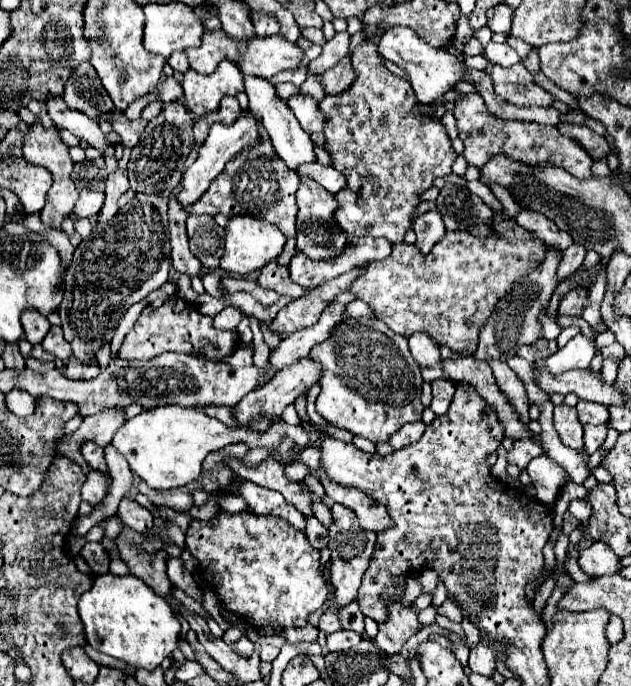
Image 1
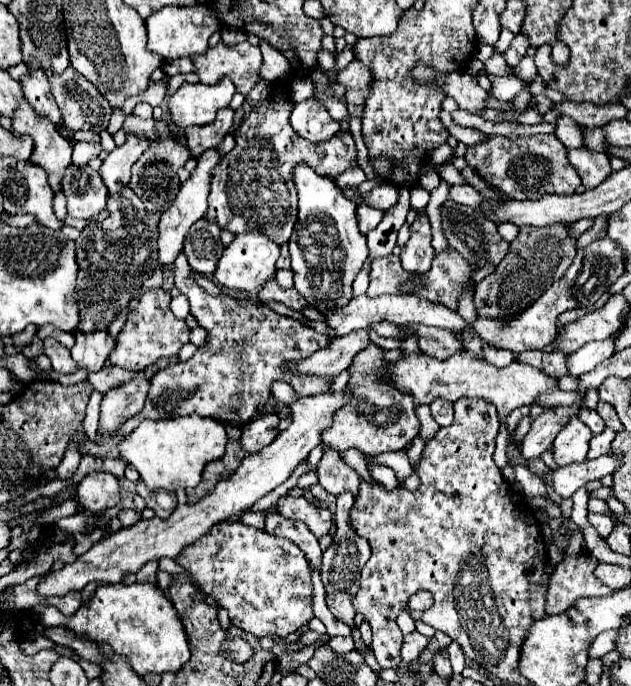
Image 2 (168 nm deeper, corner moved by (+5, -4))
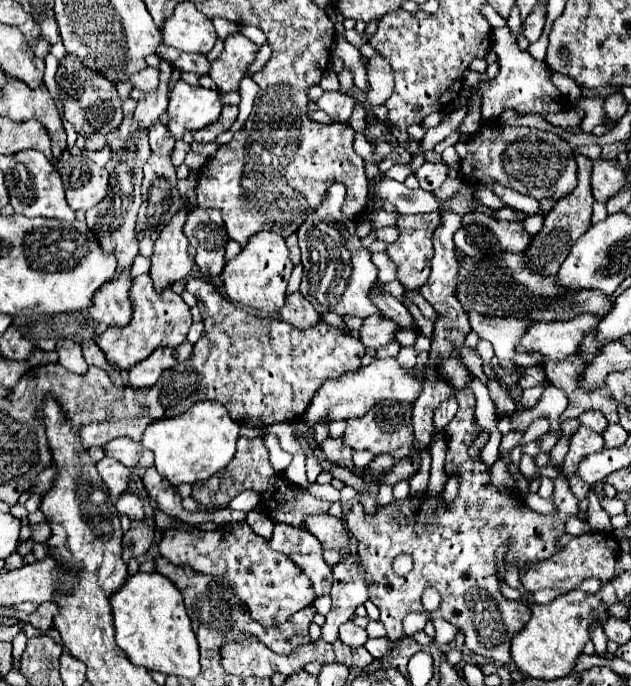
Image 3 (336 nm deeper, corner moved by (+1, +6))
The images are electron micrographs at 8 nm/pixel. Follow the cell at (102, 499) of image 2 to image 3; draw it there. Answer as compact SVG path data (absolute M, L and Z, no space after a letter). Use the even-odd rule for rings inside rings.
M105 456L101 462L97 462L97 470L99 470L99 474L101 474L107 490L109 490L113 496L121 496L121 494L129 488L133 470L121 466L117 460Z

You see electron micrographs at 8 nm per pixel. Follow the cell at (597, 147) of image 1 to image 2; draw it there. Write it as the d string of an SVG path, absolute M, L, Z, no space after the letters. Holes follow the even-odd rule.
M583 146L569 148L569 162L577 168L577 172L587 188L599 186L611 174L609 156L605 152L597 154L597 152L591 152Z

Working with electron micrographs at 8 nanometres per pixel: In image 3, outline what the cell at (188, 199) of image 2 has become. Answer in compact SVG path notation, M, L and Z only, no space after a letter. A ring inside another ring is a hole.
M183 208L173 216L167 228L159 234L155 242L155 252L151 256L151 270L149 276L153 280L153 286L163 292L171 284L183 280L191 268L195 266L195 260L187 254L187 238L183 234L183 224L187 220L187 210Z

